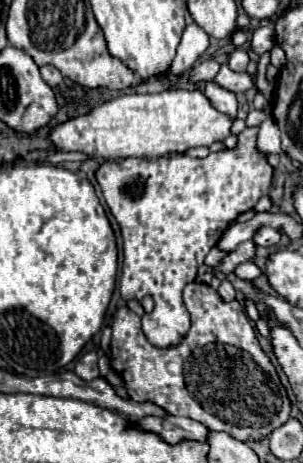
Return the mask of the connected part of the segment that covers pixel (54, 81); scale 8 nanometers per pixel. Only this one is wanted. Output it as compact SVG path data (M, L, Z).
M43 65L43 67L39 67L39 71L41 71L41 77L43 77L43 81L47 83L47 85L51 85L51 87L55 87L55 85L59 85L61 83L61 73L53 67L53 65Z

